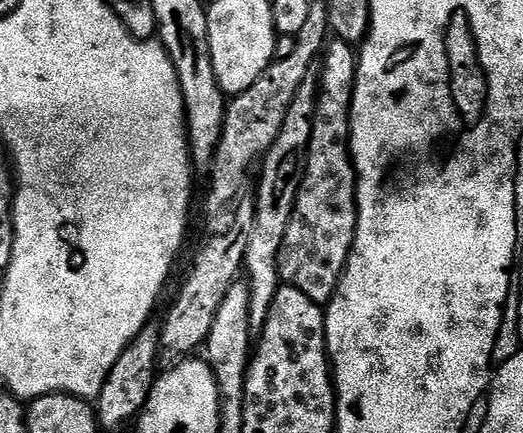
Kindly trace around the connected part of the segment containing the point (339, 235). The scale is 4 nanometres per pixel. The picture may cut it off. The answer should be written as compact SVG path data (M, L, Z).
M333 37L326 42L319 56L319 78L317 80L317 108L311 125L311 141L309 142L309 152L305 158L305 175L299 185L299 193L295 197L295 209L291 213L291 221L287 221L287 233L283 233L283 245L279 249L277 258L277 271L281 274L282 284L299 289L299 293L307 293L311 301L328 305L333 300L335 289L339 285L341 275L345 271L345 262L349 260L349 250L353 247L353 238L357 228L357 169L353 166L353 153L349 149L349 122L353 112L353 83L357 79L357 57L358 52L354 44Z

